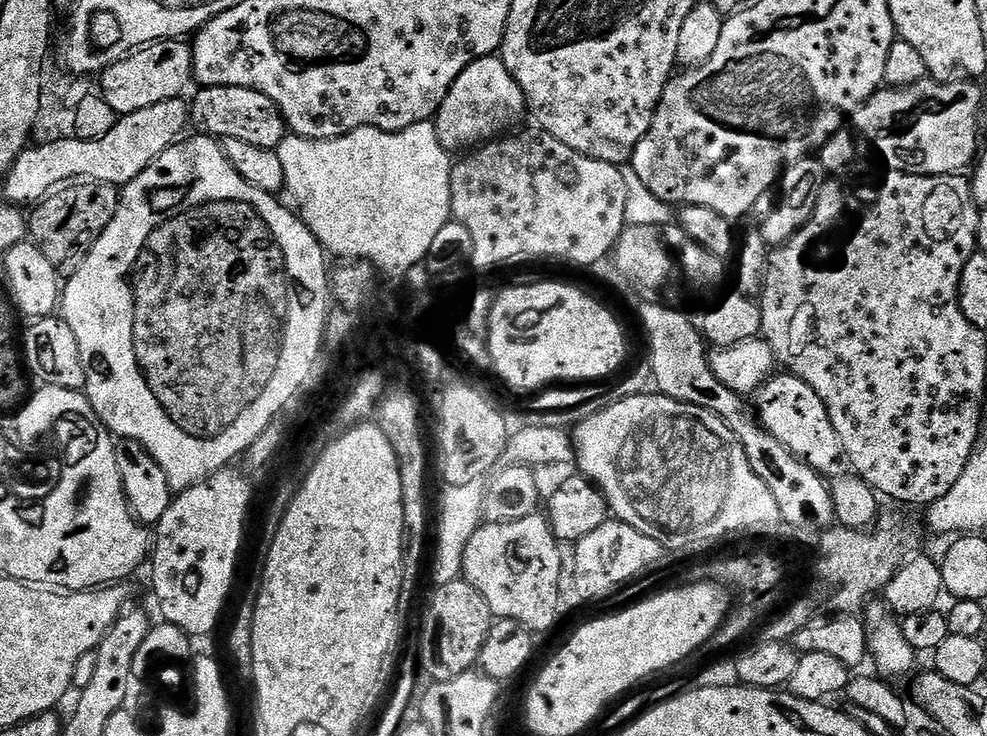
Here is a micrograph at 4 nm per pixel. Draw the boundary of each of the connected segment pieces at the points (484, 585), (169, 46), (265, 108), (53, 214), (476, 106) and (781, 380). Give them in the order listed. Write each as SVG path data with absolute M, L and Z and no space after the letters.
M533 514L501 524L481 523L460 554L462 579L486 598L493 617L518 622L533 634L555 626L562 601L558 588L562 558L547 515Z
M183 39L159 40L153 44L148 44L144 48L137 48L128 56L123 56L121 60L115 60L112 65L99 73L100 88L99 95L106 98L106 102L117 114L117 117L129 116L138 110L146 110L146 106L158 106L158 102L170 102L179 100L185 95L188 83L193 83L192 74L192 45Z
M214 86L200 88L197 93L190 100L190 124L197 133L220 140L238 138L250 142L250 146L263 148L276 148L289 135L288 123L278 106L258 90L242 86Z
M99 182L69 183L67 186L45 196L39 204L31 209L32 216L30 212L27 217L28 236L31 243L36 244L38 250L42 250L42 254L46 254L50 266L54 266L57 272L61 274L71 274L83 262L86 254L90 254L90 250L94 246L94 242L98 242L102 230L106 230L106 226L110 226L110 218L114 218L119 205L120 192L115 184L101 184Z
M490 55L475 60L466 66L466 70L462 70L462 74L458 74L454 86L450 86L442 106L436 112L434 123L444 148L468 150L499 137L505 130L511 129L511 124L525 112L524 95L518 82L514 82L510 70L506 70L499 58Z
M791 374L780 375L773 375L755 393L754 408L758 413L758 423L774 434L774 438L778 438L778 442L782 442L782 446L786 446L786 450L790 450L790 454L794 454L803 464L808 464L816 472L828 474L844 456L844 448L834 430L834 422L830 422L828 408L822 398L818 398L818 394L802 382L802 378Z

